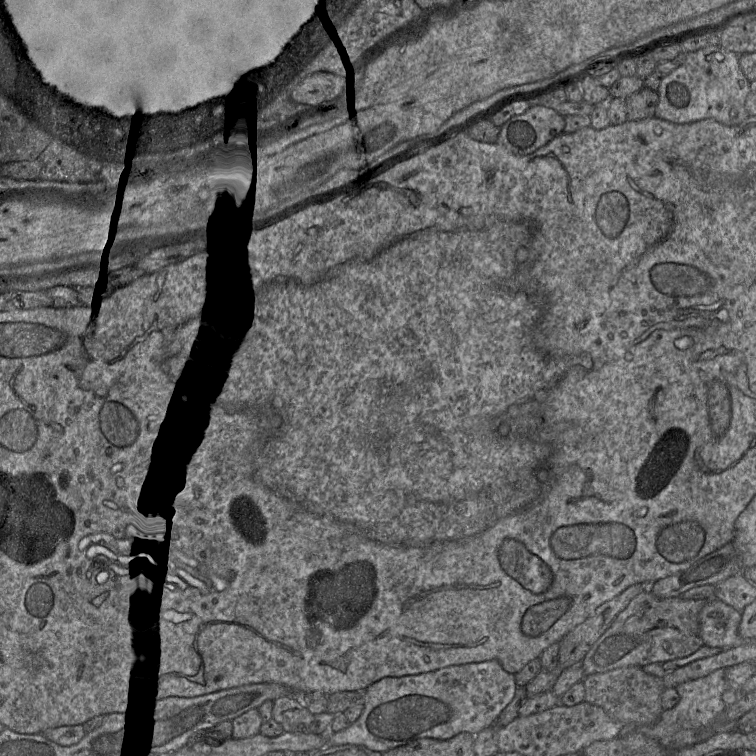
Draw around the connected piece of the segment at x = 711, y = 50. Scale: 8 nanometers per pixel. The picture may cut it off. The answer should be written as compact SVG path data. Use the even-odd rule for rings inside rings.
M721 45L701 48L685 54L682 65L663 78L655 116L678 124L711 118L727 126L738 125L750 116L745 107L750 83L740 67L739 54Z

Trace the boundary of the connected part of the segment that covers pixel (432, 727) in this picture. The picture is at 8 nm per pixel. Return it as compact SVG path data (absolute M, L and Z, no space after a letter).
M487 660L484 662L469 663L463 665L452 665L445 668L440 668L435 671L425 672L417 675L407 675L402 677L384 677L379 681L371 684L363 692L363 704L364 709L360 717L354 722L351 723L347 728L334 733L327 733L327 746L336 746L336 745L345 745L353 744L365 746L370 750L378 751L384 753L390 749L406 745L414 740L420 738L433 738L438 740L447 740L461 732L468 732L474 736L481 732L482 730L492 727L495 725L498 716L504 710L504 708L511 702L513 699L516 690L517 684L515 681L515 675L505 671L501 664L497 660Z

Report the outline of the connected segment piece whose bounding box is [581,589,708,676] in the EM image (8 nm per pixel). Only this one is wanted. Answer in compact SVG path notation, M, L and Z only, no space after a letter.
M644 589L617 615L611 626L587 652L581 662L585 675L621 667L664 663L693 654L704 645L700 635L699 614L707 601L680 596L658 598L650 589Z

